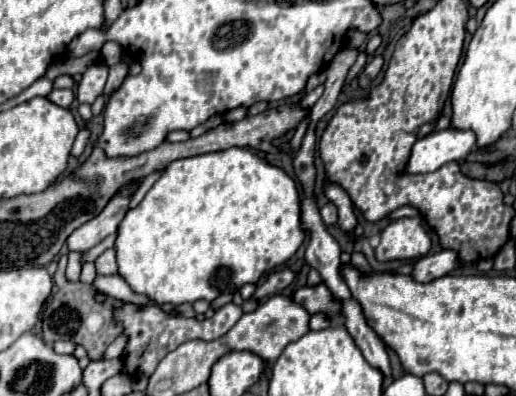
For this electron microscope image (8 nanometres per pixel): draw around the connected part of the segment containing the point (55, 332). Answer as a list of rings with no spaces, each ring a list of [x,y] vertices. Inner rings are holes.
[[[67,256],[59,258],[59,268],[55,272],[55,286],[57,290],[43,306],[43,340],[55,342],[55,340],[69,340],[73,344],[81,344],[87,350],[87,356],[91,360],[101,360],[105,348],[121,334],[121,326],[113,320],[113,308],[121,306],[121,300],[107,298],[105,304],[95,300],[95,288],[91,284],[83,282],[69,282],[63,274],[63,268],[67,264]]]

